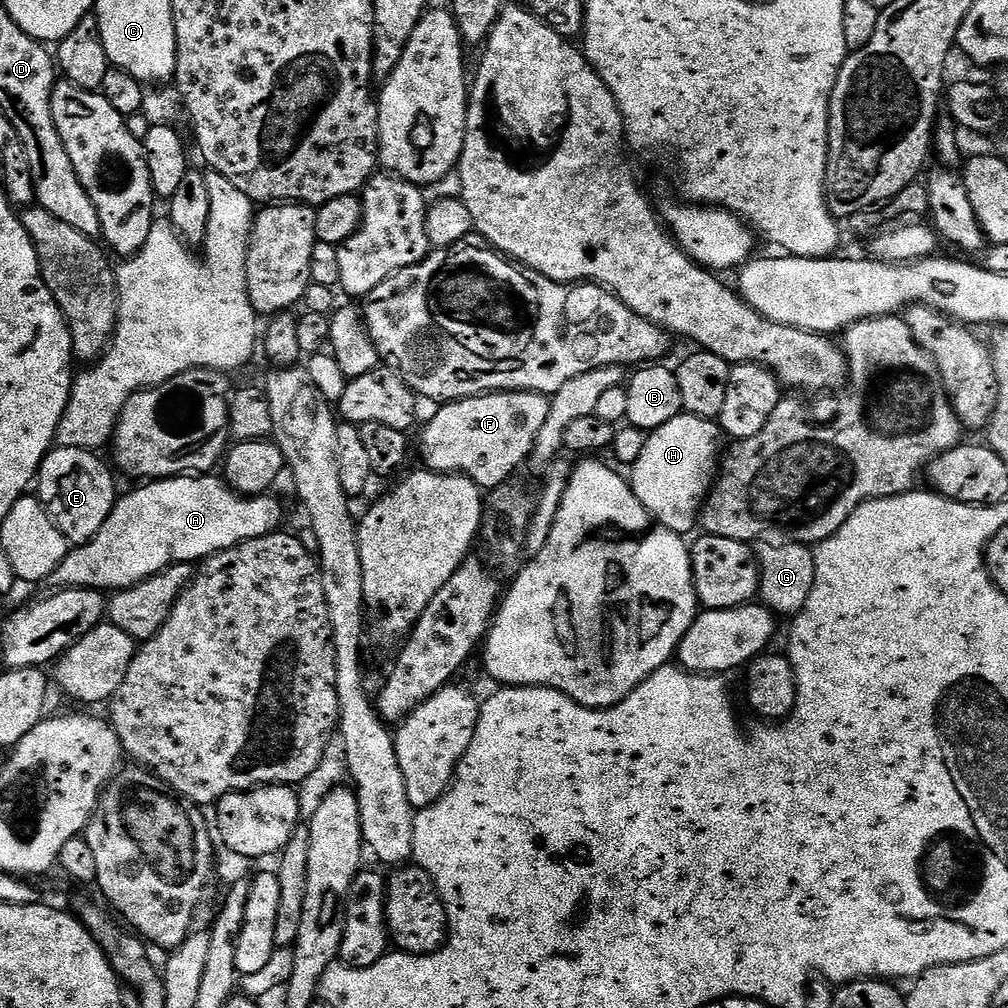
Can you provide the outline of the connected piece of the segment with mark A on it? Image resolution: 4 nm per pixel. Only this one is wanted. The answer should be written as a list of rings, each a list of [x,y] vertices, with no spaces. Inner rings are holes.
[[[189,474],[187,476],[169,476],[167,480],[153,480],[151,482],[141,483],[141,488],[136,488],[133,492],[128,492],[117,499],[112,512],[106,518],[106,522],[102,522],[102,530],[98,530],[98,534],[94,534],[94,538],[90,538],[86,543],[73,547],[69,551],[67,558],[54,570],[54,574],[50,578],[50,584],[53,589],[61,588],[95,588],[97,590],[123,590],[125,588],[133,588],[136,584],[140,584],[146,578],[150,578],[154,574],[158,574],[162,570],[172,567],[173,564],[192,564],[193,562],[203,562],[208,557],[213,556],[216,552],[225,552],[228,548],[238,546],[247,540],[254,538],[262,538],[266,534],[277,531],[281,527],[280,524],[284,520],[284,508],[275,500],[275,495],[265,494],[263,496],[241,496],[240,493],[228,485],[228,481],[216,474]]]

